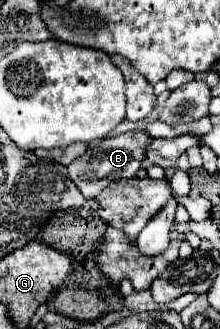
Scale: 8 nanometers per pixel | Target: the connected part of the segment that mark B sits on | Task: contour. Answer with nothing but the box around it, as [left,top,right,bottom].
[68,131,154,199]

